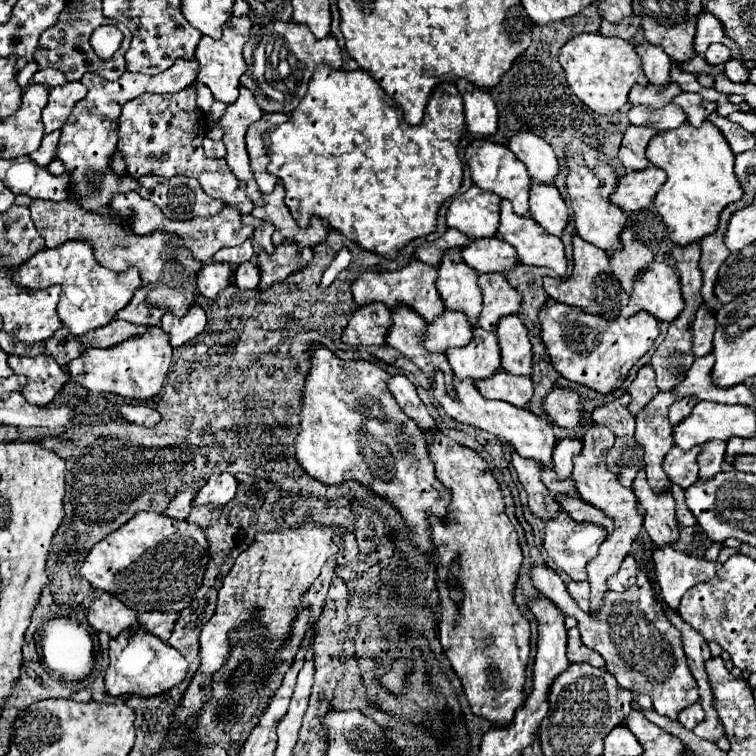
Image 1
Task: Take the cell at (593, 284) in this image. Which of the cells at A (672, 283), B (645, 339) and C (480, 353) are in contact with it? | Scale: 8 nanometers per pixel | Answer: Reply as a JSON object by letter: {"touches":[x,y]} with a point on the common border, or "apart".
{"A":{"touches":[625,305]},"B":{"touches":[582,309]},"C":"apart"}

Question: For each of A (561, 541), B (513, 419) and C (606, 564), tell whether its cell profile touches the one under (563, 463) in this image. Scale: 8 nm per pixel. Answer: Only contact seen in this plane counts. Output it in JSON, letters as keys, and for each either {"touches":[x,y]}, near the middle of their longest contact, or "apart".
{"A":"apart","B":{"touches":[551,453]},"C":{"touches":[574,457]}}

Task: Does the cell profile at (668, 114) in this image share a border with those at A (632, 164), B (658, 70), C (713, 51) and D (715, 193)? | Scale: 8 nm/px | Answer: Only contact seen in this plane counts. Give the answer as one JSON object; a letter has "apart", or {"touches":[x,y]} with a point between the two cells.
{"A":{"touches":[645,126]},"B":"apart","C":"apart","D":{"touches":[673,129]}}

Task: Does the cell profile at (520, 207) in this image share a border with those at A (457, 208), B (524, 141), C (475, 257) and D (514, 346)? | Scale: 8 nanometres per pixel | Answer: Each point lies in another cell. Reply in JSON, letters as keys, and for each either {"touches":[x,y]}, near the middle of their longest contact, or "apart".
{"A":{"touches":[488,190]},"B":{"touches":[520,161]},"C":"apart","D":"apart"}

